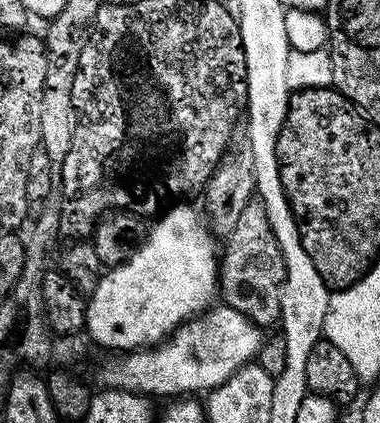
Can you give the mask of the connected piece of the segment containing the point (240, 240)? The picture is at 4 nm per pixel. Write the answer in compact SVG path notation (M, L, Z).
M251 199L248 207L240 214L236 227L225 238L224 252L220 257L220 297L225 304L231 305L240 315L259 327L277 326L282 315L282 284L286 278L284 255L280 251L280 243L276 243L276 235L268 223L268 211L261 201Z

